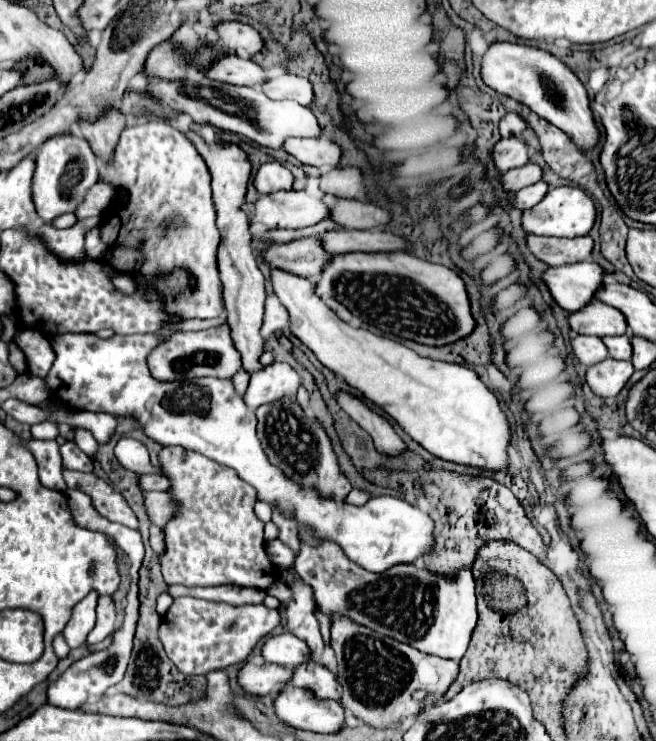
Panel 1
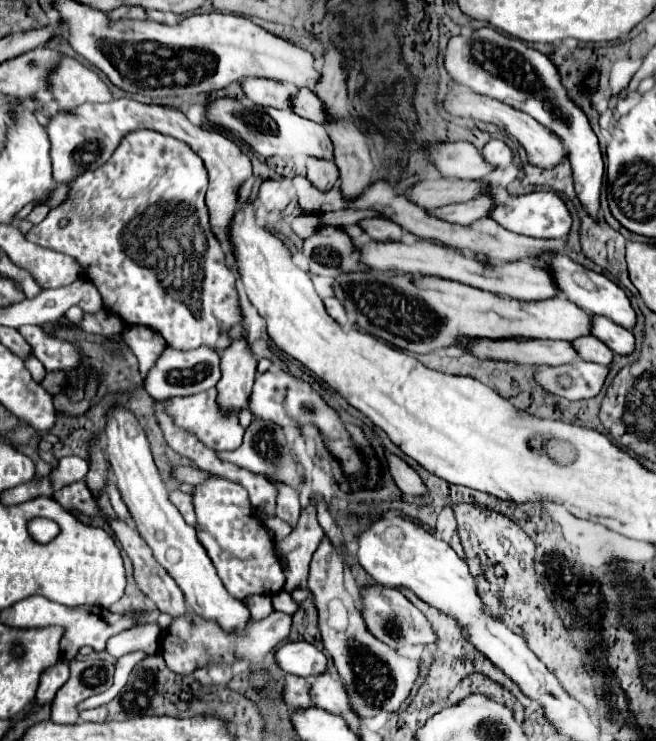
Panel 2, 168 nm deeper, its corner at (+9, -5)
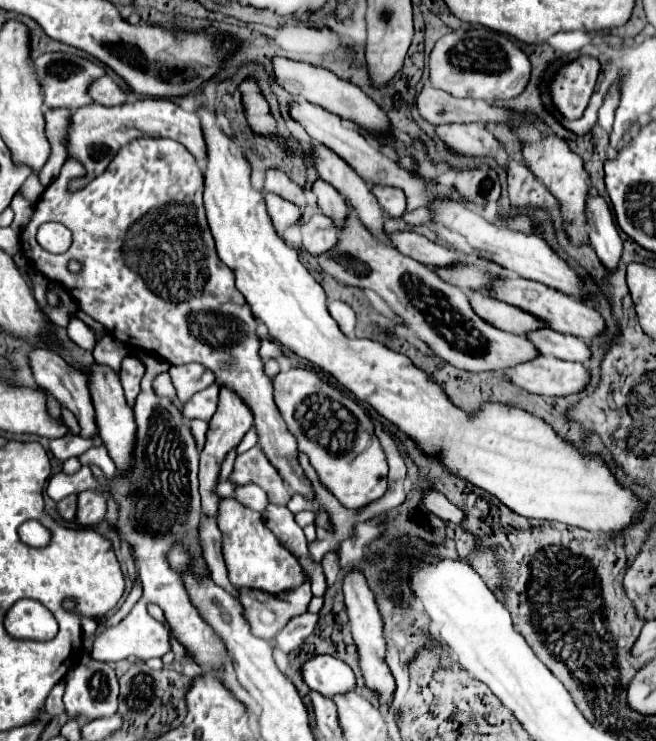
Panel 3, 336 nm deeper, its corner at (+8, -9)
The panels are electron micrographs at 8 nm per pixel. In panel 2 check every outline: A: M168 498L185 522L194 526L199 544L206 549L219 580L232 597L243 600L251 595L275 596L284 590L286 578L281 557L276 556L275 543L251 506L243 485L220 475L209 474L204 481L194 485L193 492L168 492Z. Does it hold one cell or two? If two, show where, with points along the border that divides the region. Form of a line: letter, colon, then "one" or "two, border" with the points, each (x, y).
A: two, border (190, 493), (195, 516), (194, 525)

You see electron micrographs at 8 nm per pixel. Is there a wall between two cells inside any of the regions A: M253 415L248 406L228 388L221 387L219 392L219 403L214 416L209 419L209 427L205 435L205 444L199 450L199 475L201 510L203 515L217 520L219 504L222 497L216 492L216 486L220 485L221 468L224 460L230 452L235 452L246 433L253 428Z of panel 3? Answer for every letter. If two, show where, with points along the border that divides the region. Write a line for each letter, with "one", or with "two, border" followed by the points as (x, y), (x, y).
A: one

